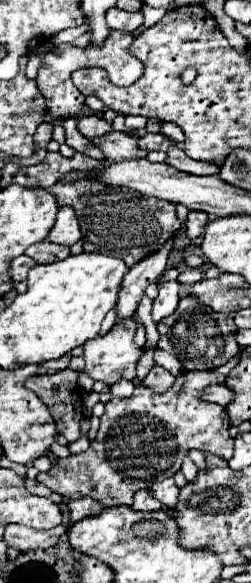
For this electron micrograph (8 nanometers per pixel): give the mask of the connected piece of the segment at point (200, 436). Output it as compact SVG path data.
M199 372L199 380L185 380L179 390L171 388L165 394L155 394L151 388L137 386L129 398L113 396L105 404L101 428L89 450L57 460L51 472L37 474L37 480L69 500L91 496L105 508L131 506L137 490L147 490L175 476L175 472L181 470L183 458L187 458L193 448L229 460L233 456L233 438L229 436L229 416L225 408L197 398L205 386L223 382L225 376Z

